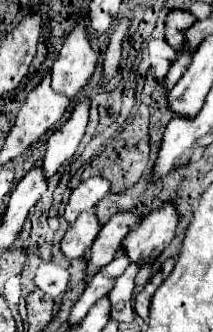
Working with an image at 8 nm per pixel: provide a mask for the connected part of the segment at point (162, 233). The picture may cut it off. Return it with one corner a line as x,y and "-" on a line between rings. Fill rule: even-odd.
174,205
152,211
122,239
122,251
136,265
150,265
170,245
178,215

